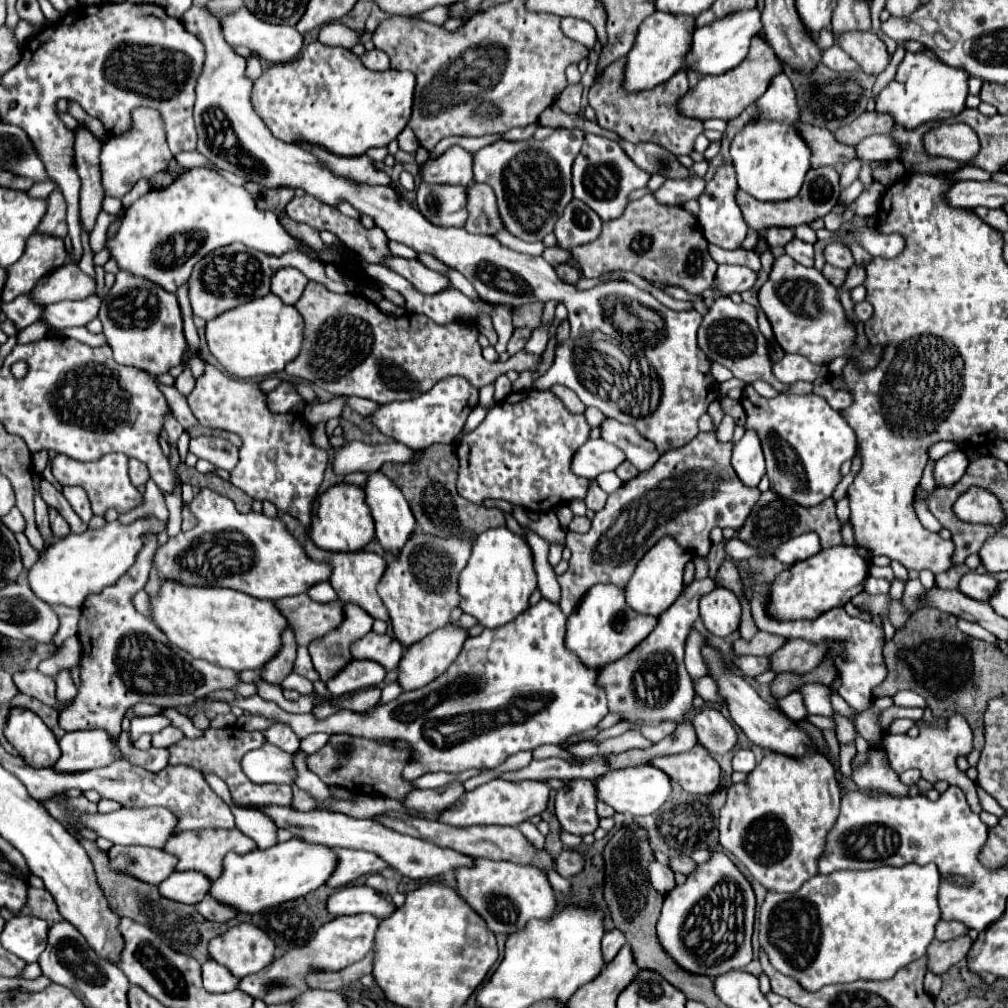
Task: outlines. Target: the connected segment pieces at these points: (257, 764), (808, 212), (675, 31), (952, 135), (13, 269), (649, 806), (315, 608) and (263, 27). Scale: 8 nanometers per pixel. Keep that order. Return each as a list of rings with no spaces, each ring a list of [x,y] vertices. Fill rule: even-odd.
[[[270,743],[248,751],[242,759],[242,771],[252,783],[286,783],[294,785],[296,767],[292,767],[292,753],[286,753]]]
[[[818,167],[818,169],[808,171],[800,195],[796,195],[796,199],[788,199],[788,203],[760,203],[758,199],[752,199],[752,195],[748,195],[746,191],[740,191],[740,189],[736,191],[736,203],[744,215],[746,225],[754,231],[762,231],[762,229],[768,229],[772,225],[796,227],[796,225],[810,223],[818,217],[824,217],[826,213],[830,213],[834,209],[838,195],[840,195],[838,171],[834,167]]]
[[[652,13],[650,17],[644,19],[644,23],[638,29],[636,41],[626,55],[626,65],[624,65],[624,79],[622,87],[628,93],[652,89],[666,79],[670,79],[676,71],[684,67],[684,55],[692,45],[692,33],[694,33],[694,21],[686,17],[676,17],[676,15],[666,15],[666,13]]]
[[[942,123],[924,137],[924,145],[930,155],[942,155],[956,161],[968,161],[980,149],[976,133],[964,123]]]
[[[34,233],[26,241],[22,257],[6,269],[6,283],[2,289],[2,303],[10,303],[22,293],[30,293],[38,279],[66,263],[66,249],[60,237]]]
[[[642,765],[642,767],[628,767],[620,771],[608,771],[596,781],[596,795],[610,807],[614,807],[616,813],[630,813],[634,817],[640,815],[650,815],[656,813],[664,801],[668,801],[672,793],[672,781],[664,771],[652,765]]]
[[[306,593],[278,599],[276,607],[288,619],[294,629],[298,645],[308,645],[310,641],[328,635],[344,621],[344,605],[336,603],[316,603]]]
[[[242,7],[240,11],[236,11],[234,15],[230,15],[222,21],[222,33],[224,33],[224,39],[228,45],[244,45],[244,47],[252,49],[260,59],[266,59],[276,65],[296,59],[300,49],[304,47],[304,37],[296,31],[296,27],[264,23],[264,21],[256,19],[246,7]]]

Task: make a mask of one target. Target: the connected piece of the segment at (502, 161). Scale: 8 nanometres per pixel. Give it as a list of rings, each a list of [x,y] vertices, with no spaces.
[[[558,127],[544,141],[496,141],[474,153],[474,181],[494,189],[506,231],[524,241],[542,241],[554,231],[560,211],[572,201],[572,163],[582,143],[582,131]]]

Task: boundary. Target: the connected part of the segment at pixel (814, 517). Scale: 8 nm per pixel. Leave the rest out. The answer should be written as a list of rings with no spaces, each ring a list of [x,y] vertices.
[[[766,491],[760,495],[756,507],[752,509],[752,513],[748,515],[748,519],[744,521],[742,529],[738,531],[738,539],[760,549],[758,557],[766,559],[766,557],[772,557],[772,547],[778,547],[778,543],[786,543],[788,539],[796,537],[796,535],[802,535],[802,533],[808,533],[808,531],[814,531],[820,535],[820,541],[824,547],[838,547],[842,545],[842,537],[840,537],[840,521],[836,517],[836,511],[834,511],[834,501],[832,499],[826,499],[824,503],[816,505],[816,507],[810,507],[810,509],[804,509],[788,499],[782,499],[778,497],[776,493],[772,491]]]

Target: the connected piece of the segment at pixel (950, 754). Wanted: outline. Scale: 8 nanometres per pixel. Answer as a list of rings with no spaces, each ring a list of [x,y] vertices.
[[[960,714],[949,717],[947,729],[928,726],[921,720],[918,720],[916,724],[920,732],[915,738],[908,737],[908,735],[884,735],[882,737],[882,745],[888,753],[890,765],[894,761],[892,769],[896,773],[904,773],[906,769],[916,769],[918,767],[922,771],[922,777],[928,783],[934,784],[936,781],[946,781],[950,785],[956,785],[964,791],[970,809],[974,813],[980,813],[982,805],[980,805],[980,799],[978,799],[978,793],[976,793],[976,783],[970,781],[966,777],[966,773],[962,773],[956,767],[956,757],[966,756],[973,750],[973,733],[966,719]]]

